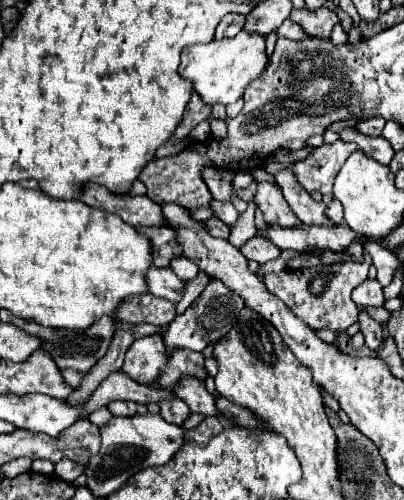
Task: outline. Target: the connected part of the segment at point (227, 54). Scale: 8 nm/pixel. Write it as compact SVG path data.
M241 31L235 37L225 37L221 41L213 39L211 43L187 47L181 55L181 67L179 73L185 79L193 81L193 89L203 97L205 103L235 103L239 97L243 97L243 89L261 77L261 73L269 65L269 55L265 53L265 35Z

